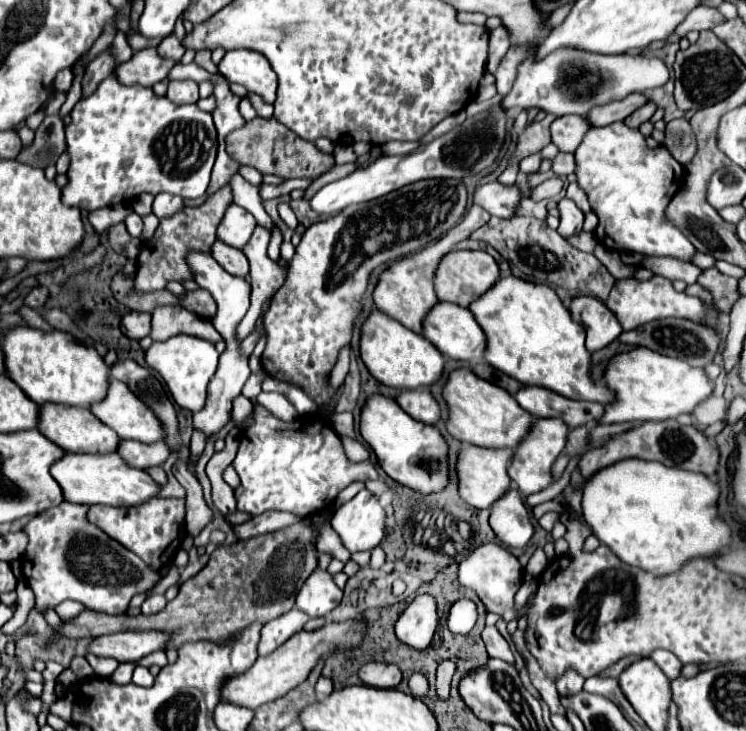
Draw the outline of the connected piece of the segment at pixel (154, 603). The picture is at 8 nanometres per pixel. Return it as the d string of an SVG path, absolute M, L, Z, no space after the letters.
M150 593L150 595L146 597L146 601L142 603L142 613L144 613L144 615L152 615L152 613L162 611L164 607L166 607L166 599L164 599L164 595Z

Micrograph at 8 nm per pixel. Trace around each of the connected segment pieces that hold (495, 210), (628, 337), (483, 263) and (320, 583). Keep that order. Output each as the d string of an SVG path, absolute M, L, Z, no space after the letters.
M498 181L480 185L474 193L474 203L482 205L490 215L496 215L500 219L508 219L516 215L516 209L522 201L522 191L516 185L502 185Z
M658 319L658 321L650 321L646 325L640 325L632 331L624 331L618 337L622 343L626 345L642 345L648 347L652 351L658 351L662 355L668 357L680 357L682 361L688 361L688 365L692 367L706 367L708 363L712 363L722 337L718 335L718 331L714 327L708 325L700 325L688 319Z
M450 251L446 257L442 257L436 279L434 279L434 291L440 301L450 301L460 307L468 307L474 299L480 297L480 293L488 291L500 277L500 269L496 261L486 251Z
M316 569L296 597L296 607L310 617L326 617L342 601L342 589L328 571Z

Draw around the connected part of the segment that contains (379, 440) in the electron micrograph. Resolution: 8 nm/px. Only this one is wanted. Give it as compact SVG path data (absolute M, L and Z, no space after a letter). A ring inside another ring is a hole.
M370 395L360 413L360 435L372 447L380 467L394 481L422 493L442 491L448 483L448 445L440 431L412 419L394 399Z

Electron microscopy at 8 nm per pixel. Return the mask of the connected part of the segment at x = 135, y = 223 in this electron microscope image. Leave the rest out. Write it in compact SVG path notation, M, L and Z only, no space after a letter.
M132 213L132 215L126 217L124 223L126 223L126 229L128 229L128 233L132 237L140 237L140 233L142 233L142 219L140 219L140 215Z

